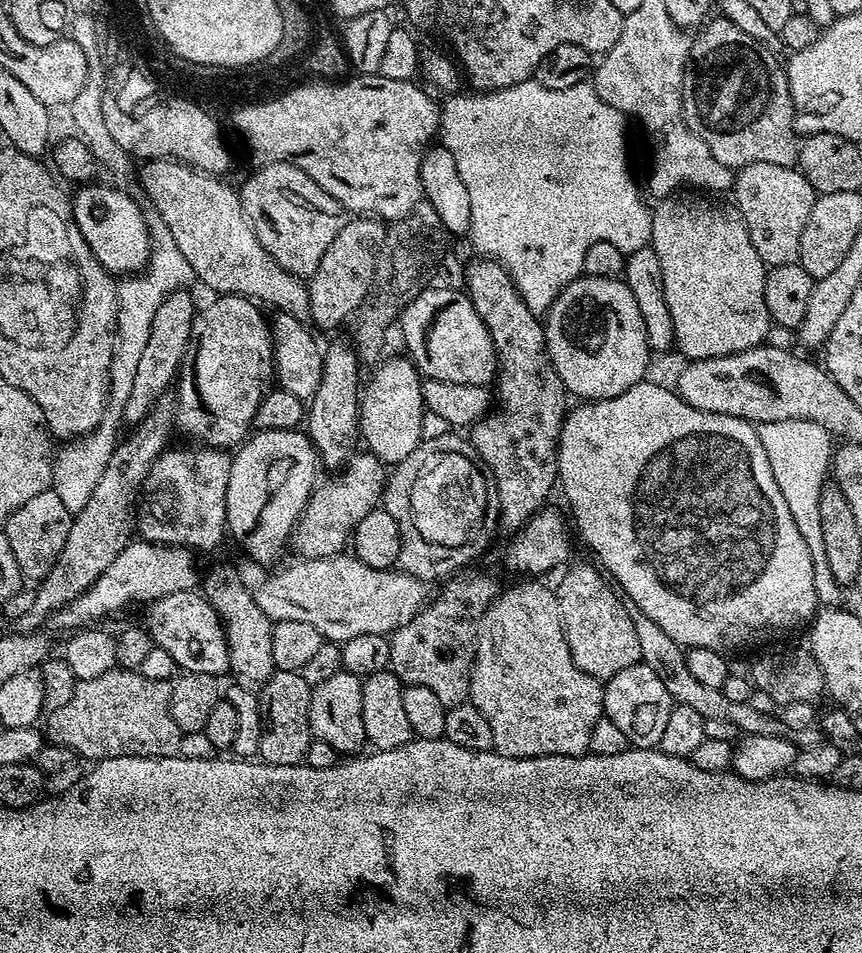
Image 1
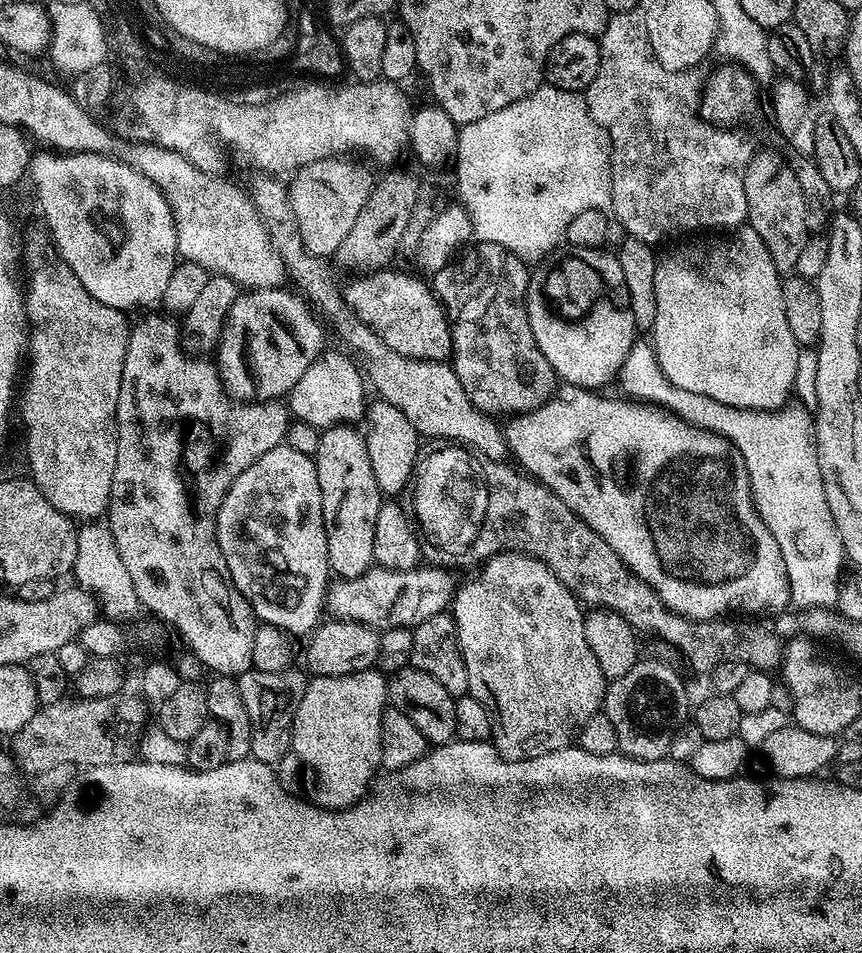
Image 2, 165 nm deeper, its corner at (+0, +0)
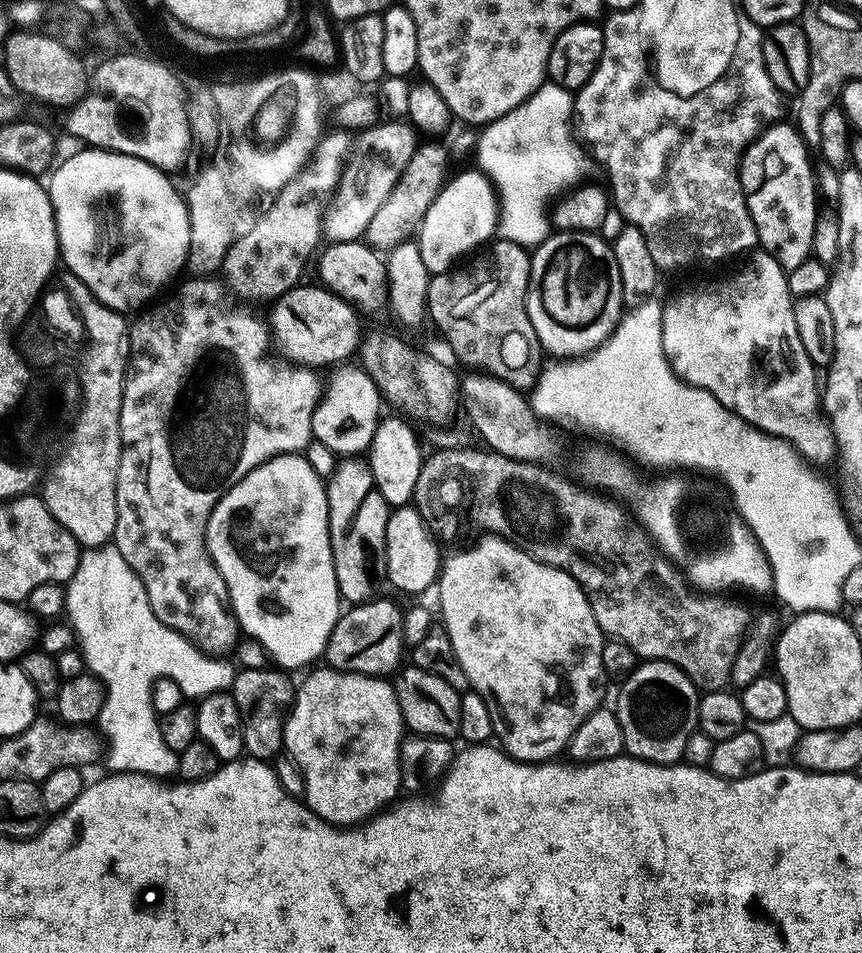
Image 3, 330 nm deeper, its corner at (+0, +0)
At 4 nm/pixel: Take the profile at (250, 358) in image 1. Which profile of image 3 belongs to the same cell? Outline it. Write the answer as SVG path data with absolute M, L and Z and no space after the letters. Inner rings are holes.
M323 286L304 287L291 288L274 304L276 306L272 312L272 320L270 319L270 330L275 341L277 338L284 349L283 355L304 366L336 366L347 361L344 359L361 347L362 331L360 332L360 320L356 317L357 309Z

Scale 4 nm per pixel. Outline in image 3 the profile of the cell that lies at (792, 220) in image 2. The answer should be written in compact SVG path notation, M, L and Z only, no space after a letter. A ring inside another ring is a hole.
M784 123L767 125L744 150L740 160L740 185L756 227L759 247L790 273L812 256L818 187L810 151L795 127Z

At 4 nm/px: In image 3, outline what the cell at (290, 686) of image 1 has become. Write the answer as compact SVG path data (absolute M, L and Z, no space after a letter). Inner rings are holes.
M272 666L260 669L240 668L230 681L230 695L238 706L242 722L244 752L255 760L275 761L284 747L284 718L292 703L294 684L283 671Z

